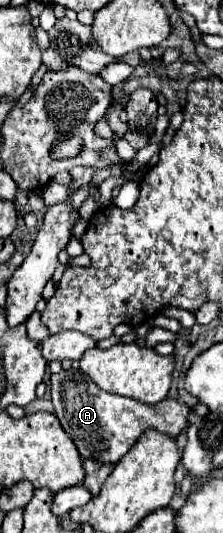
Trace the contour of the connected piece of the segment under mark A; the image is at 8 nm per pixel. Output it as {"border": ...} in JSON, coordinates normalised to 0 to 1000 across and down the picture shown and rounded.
{"border":[[[283,694],[265,702],[238,702],[229,739],[247,780],[265,784],[309,822],[336,829],[363,859],[417,859],[453,871],[525,871],[650,807],[686,803],[722,814],[794,822],[839,803],[839,784],[857,777],[848,762],[803,758],[776,747],[740,747],[695,762],[659,762],[587,747],[462,735],[399,709],[381,709],[381,702],[354,705],[345,694]]]}

